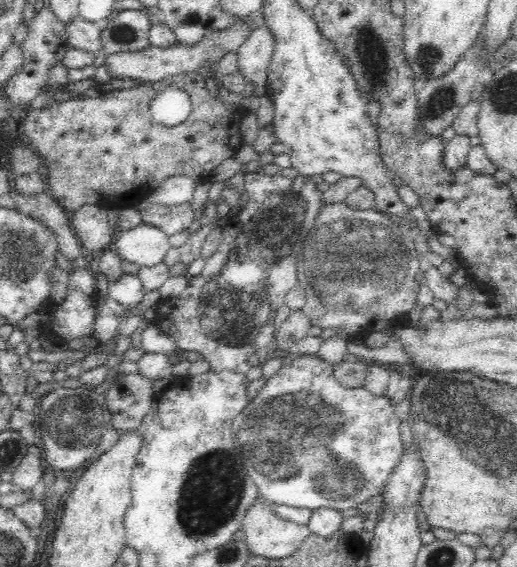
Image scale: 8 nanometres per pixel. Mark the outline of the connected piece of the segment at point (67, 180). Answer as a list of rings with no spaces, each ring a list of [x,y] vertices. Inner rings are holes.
[[[187,72],[187,74],[167,76],[167,78],[159,80],[159,82],[141,82],[138,86],[133,88],[111,90],[110,92],[103,93],[101,96],[97,96],[97,98],[73,98],[70,100],[63,100],[63,102],[53,101],[49,106],[46,106],[43,109],[30,110],[24,117],[22,117],[22,121],[24,122],[23,132],[25,132],[23,138],[25,138],[25,142],[31,144],[34,148],[43,165],[43,172],[47,182],[47,191],[66,211],[76,211],[84,204],[103,204],[105,208],[113,208],[113,206],[117,206],[117,208],[119,208],[119,206],[121,206],[121,208],[125,208],[125,212],[130,212],[130,206],[133,206],[131,202],[135,202],[135,198],[141,198],[141,196],[143,196],[143,194],[147,194],[149,190],[156,189],[159,184],[171,176],[184,174],[185,176],[190,176],[191,178],[199,181],[208,179],[212,175],[212,170],[214,168],[217,168],[223,160],[233,157],[233,155],[243,145],[242,138],[239,133],[239,125],[243,117],[243,110],[234,110],[231,106],[223,104],[221,98],[213,98],[213,96],[209,93],[209,90],[205,87],[205,80],[201,75]],[[167,87],[185,90],[185,92],[191,96],[193,104],[193,110],[191,110],[190,117],[185,118],[185,120],[180,122],[178,125],[170,127],[156,124],[149,113],[149,106],[151,100],[154,98],[154,94],[159,90],[165,90]]]

